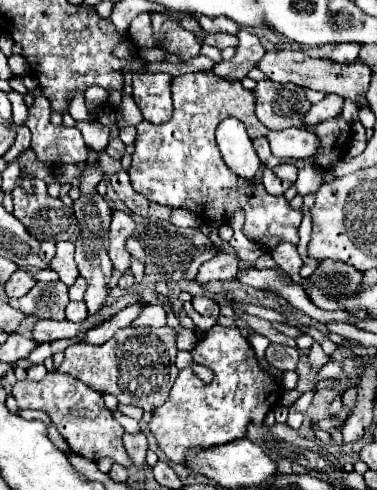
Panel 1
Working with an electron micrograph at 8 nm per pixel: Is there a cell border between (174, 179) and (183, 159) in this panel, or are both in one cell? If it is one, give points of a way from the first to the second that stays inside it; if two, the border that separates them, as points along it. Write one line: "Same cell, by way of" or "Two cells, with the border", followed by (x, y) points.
Same cell, by way of (171, 167)

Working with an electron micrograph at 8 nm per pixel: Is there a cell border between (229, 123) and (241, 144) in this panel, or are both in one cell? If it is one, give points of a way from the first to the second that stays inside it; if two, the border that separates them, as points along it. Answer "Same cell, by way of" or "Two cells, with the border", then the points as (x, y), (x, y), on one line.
Same cell, by way of (231, 134)

